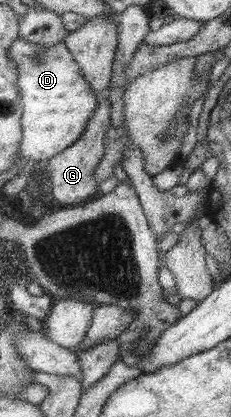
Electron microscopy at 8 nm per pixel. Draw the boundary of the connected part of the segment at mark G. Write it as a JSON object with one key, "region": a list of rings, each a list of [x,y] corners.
{"region":[[[101,94],[95,113],[87,121],[85,129],[77,137],[77,140],[44,162],[49,179],[49,192],[60,205],[68,204],[68,206],[74,206],[77,203],[79,204],[79,202],[83,203],[85,200],[89,200],[89,196],[95,194],[98,183],[93,178],[93,169],[97,166],[99,159],[103,157],[103,151],[105,151],[104,141],[106,140],[105,133],[109,129],[109,99],[105,97],[105,94]]]}

